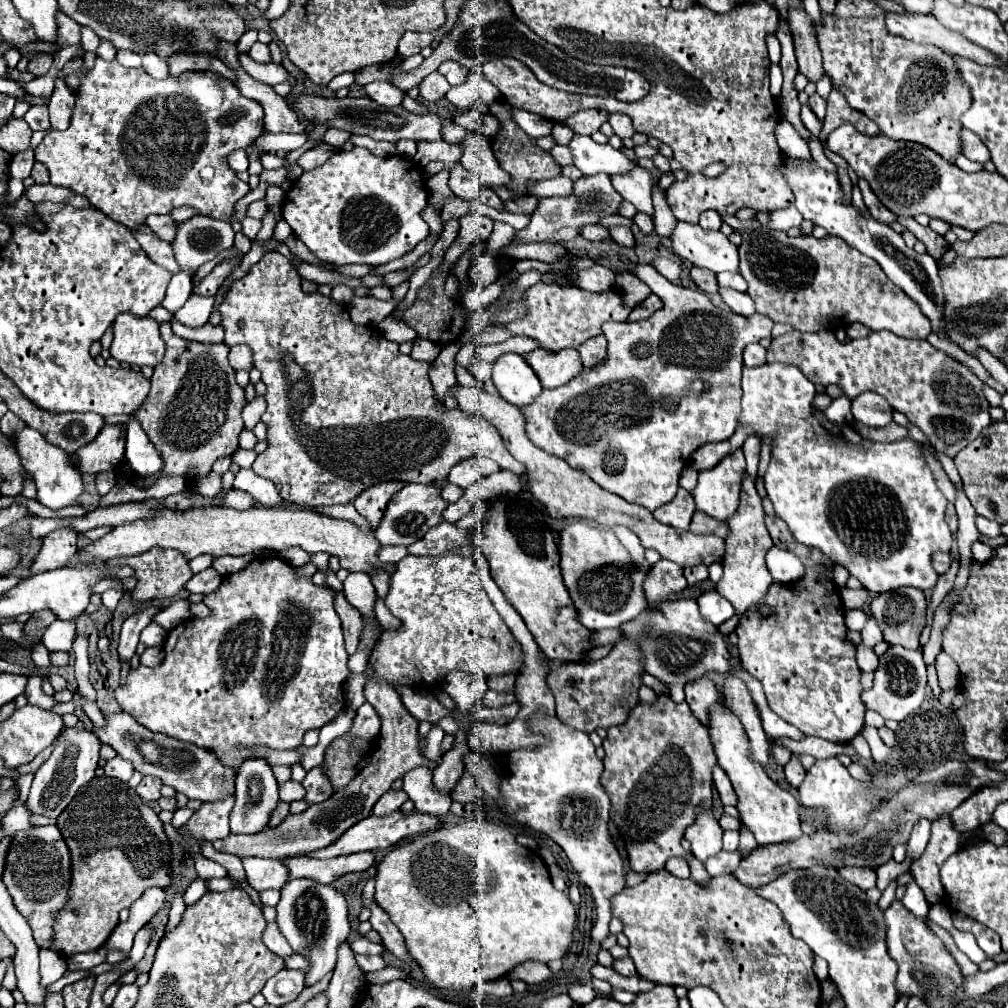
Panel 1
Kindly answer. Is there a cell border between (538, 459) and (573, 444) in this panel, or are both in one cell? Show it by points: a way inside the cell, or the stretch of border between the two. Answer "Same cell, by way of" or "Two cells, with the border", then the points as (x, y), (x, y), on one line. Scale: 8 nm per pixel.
Two cells, with the border (519, 407), (525, 420), (525, 433), (538, 448), (552, 456), (561, 458), (572, 468), (582, 470), (604, 490), (617, 494), (629, 502)

